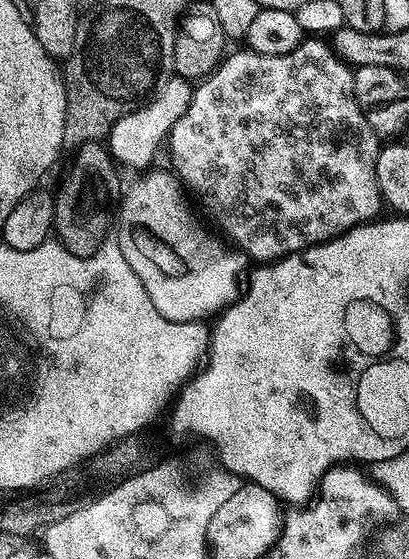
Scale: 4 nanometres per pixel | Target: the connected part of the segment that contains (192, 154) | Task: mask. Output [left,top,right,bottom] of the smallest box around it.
[168,39,384,262]

